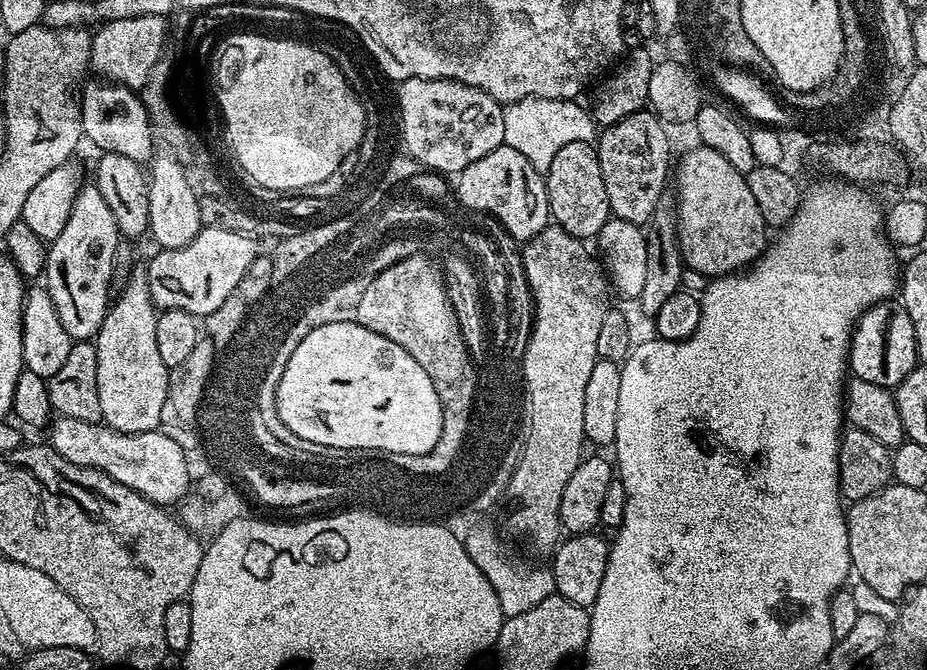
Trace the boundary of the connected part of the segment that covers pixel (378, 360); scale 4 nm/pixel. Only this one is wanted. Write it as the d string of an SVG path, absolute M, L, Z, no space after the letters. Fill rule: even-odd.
M356 320L331 322L329 325L318 326L310 330L302 342L298 342L298 350L290 354L290 362L286 362L286 370L282 370L282 378L278 382L277 410L282 422L290 430L294 430L296 439L305 439L309 446L334 446L335 448L373 448L379 452L392 452L396 456L410 454L411 456L425 456L438 442L442 434L442 418L428 418L428 398L438 398L438 394L432 394L434 382L430 382L430 374L398 342L390 342L382 334L362 326Z

